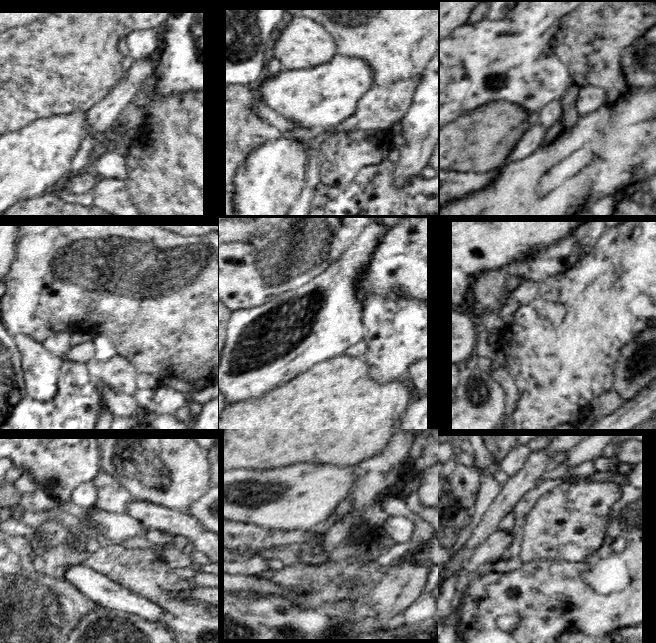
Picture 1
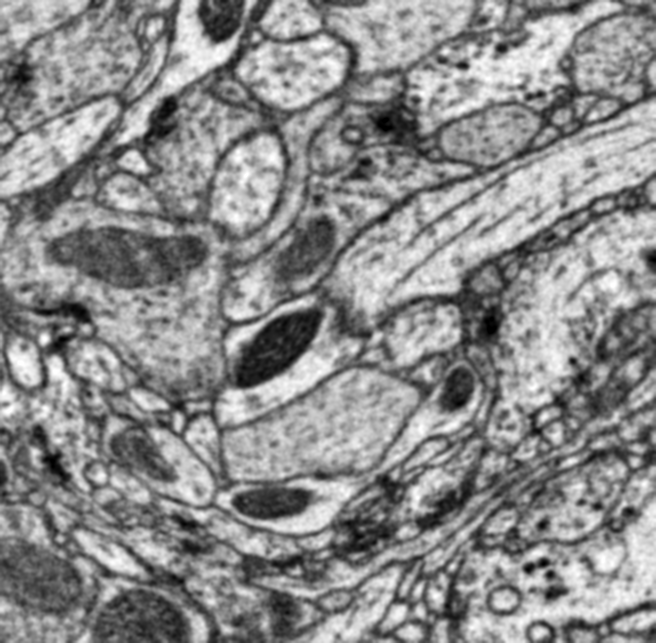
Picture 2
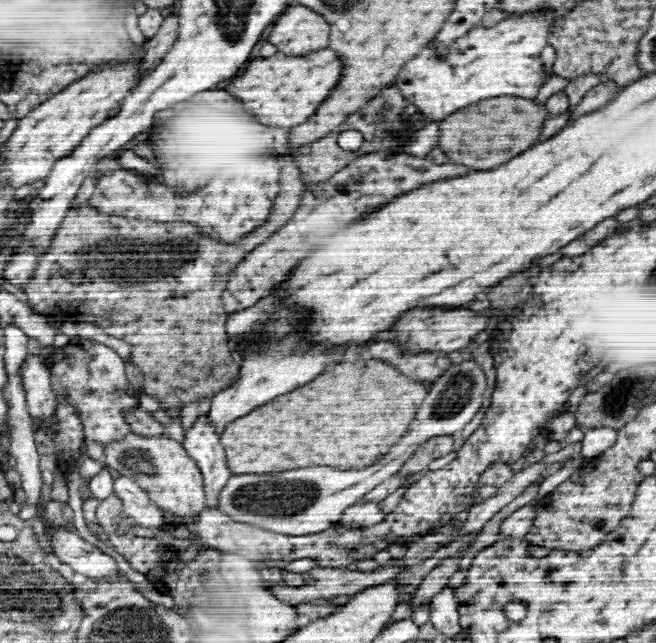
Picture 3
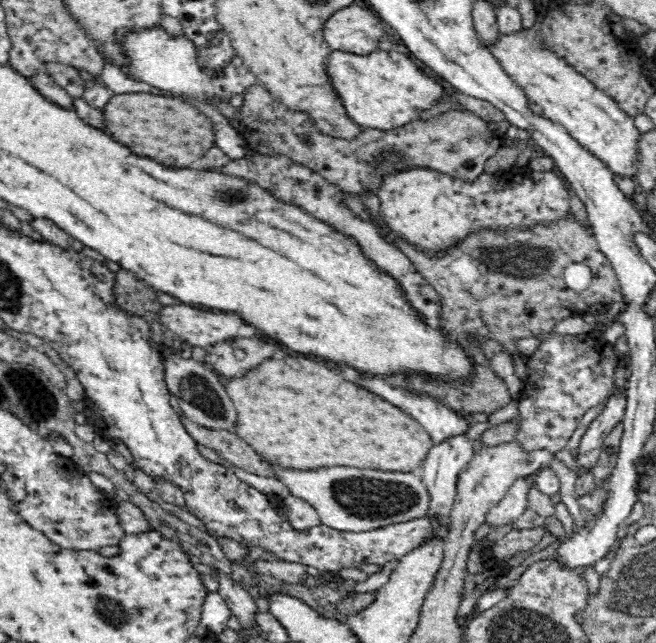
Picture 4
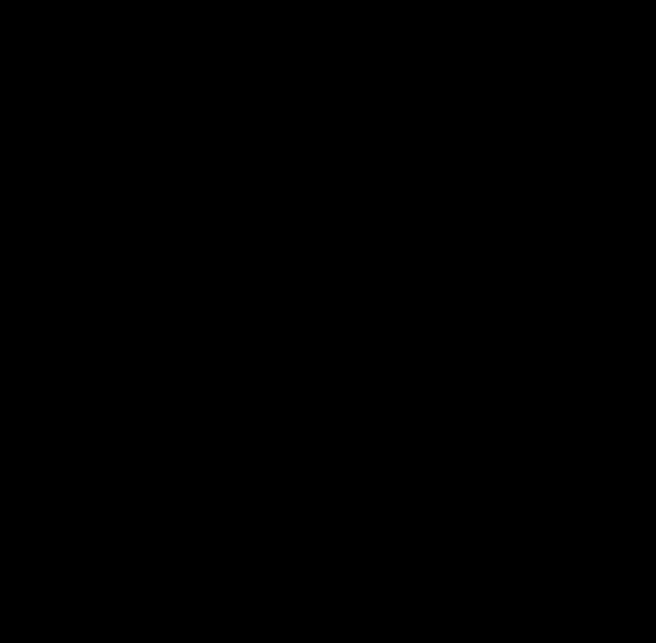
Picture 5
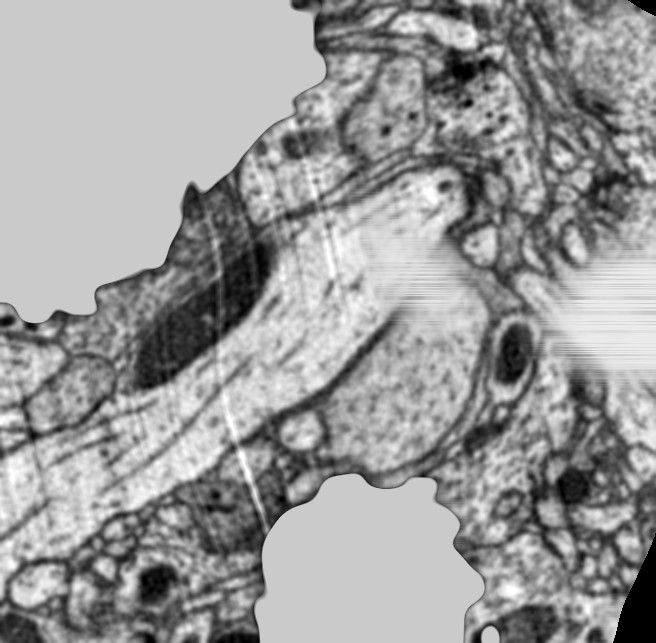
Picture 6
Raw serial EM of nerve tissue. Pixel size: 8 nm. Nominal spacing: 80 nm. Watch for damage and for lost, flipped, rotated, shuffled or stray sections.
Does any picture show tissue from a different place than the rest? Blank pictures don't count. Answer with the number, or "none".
none

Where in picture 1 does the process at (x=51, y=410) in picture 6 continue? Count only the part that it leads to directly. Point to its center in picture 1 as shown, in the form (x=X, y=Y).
(x=483, y=140)

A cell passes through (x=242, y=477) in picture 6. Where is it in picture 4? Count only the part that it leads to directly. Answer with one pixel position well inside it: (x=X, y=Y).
(x=202, y=330)

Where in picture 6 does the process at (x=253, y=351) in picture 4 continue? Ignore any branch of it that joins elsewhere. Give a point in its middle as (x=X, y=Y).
(x=302, y=433)

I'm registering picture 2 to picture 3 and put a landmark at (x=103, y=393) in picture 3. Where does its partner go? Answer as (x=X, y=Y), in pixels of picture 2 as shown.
(x=98, y=383)

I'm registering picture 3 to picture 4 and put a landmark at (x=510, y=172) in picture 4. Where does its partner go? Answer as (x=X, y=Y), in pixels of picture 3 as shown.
(x=145, y=172)

